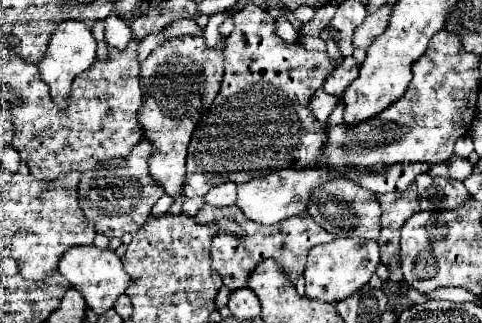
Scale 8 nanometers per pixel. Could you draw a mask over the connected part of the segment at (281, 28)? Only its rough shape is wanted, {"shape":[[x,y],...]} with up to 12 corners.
{"shape":[[284,16],[276,18],[276,34],[294,42],[298,32]]}

